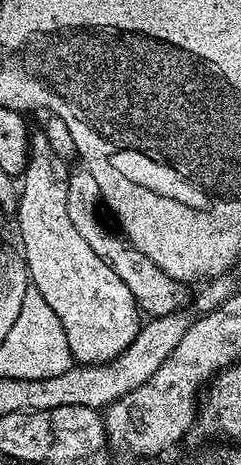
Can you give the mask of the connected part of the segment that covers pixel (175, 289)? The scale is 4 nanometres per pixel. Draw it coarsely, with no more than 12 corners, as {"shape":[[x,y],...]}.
{"shape":[[84,164],[69,172],[67,217],[131,288],[142,315],[190,305],[186,283],[129,245]]}

